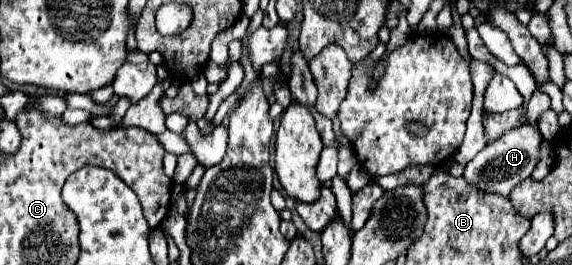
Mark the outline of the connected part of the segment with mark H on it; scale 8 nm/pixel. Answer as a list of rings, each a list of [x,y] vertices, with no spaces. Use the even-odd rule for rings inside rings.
[[[524,125],[520,129],[506,131],[498,141],[486,145],[468,165],[464,171],[464,179],[474,183],[474,187],[482,187],[482,191],[498,191],[500,195],[510,195],[512,189],[522,183],[526,177],[532,175],[540,161],[540,145],[542,135],[536,127]]]

